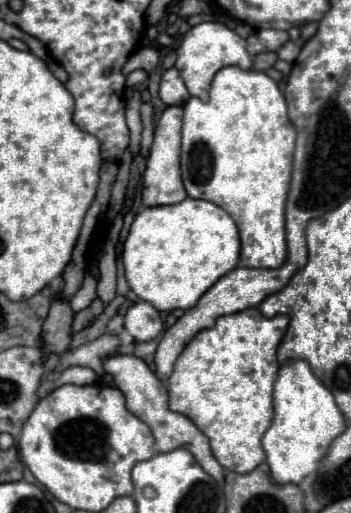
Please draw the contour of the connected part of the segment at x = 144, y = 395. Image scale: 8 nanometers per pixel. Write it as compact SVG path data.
M134 355L108 357L104 361L104 371L114 377L114 383L126 395L126 407L152 429L152 435L156 439L156 443L154 443L156 451L166 453L166 451L174 451L178 447L188 447L188 451L194 455L194 459L200 463L200 467L208 475L212 475L220 485L224 485L224 469L212 455L208 437L186 415L180 415L180 413L174 413L168 409L168 391L166 391L164 383L154 375L154 371L150 371L150 367L142 359L138 359Z

